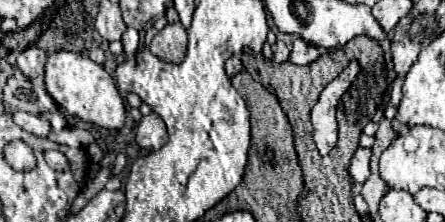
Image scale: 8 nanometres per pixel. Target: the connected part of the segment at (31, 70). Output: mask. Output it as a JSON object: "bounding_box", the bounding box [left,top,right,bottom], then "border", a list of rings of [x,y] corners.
{"bounding_box":[18,46,46,80],"border":[[[28,46],[18,54],[18,68],[28,80],[42,76],[44,64],[46,64],[46,52],[40,50],[38,46]]]}

